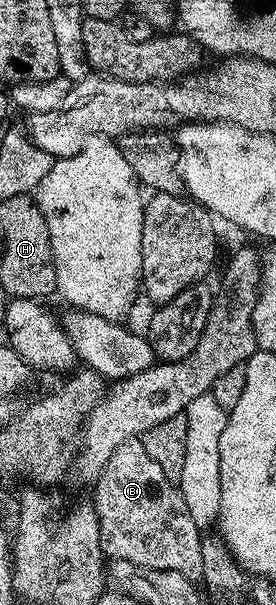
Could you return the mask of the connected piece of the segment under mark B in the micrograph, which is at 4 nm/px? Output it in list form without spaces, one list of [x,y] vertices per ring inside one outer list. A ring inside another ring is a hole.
[[[142,440],[126,441],[113,451],[93,492],[104,558],[128,561],[137,567],[177,571],[193,582],[202,578],[201,531],[193,523],[189,507],[185,507],[178,484],[161,471],[161,463],[149,456]]]

